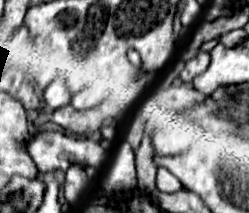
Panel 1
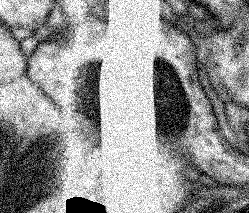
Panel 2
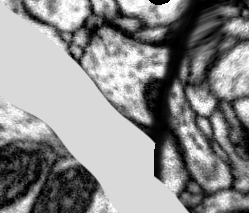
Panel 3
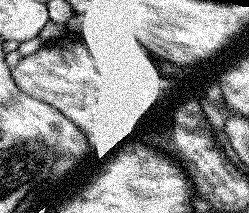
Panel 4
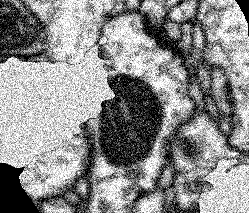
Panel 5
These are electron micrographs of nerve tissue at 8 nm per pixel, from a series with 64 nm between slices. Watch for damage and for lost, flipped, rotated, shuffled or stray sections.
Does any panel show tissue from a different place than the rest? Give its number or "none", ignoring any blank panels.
1

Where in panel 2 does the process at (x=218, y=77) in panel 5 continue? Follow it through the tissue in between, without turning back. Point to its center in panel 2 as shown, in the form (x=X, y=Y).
(x=197, y=12)

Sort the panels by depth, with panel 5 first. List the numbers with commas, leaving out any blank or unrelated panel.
5, 2, 4, 3

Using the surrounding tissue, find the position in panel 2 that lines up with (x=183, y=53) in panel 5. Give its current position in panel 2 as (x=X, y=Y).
(x=95, y=15)

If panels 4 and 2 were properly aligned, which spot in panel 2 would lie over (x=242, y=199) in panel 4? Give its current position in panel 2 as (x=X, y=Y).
(x=245, y=176)

